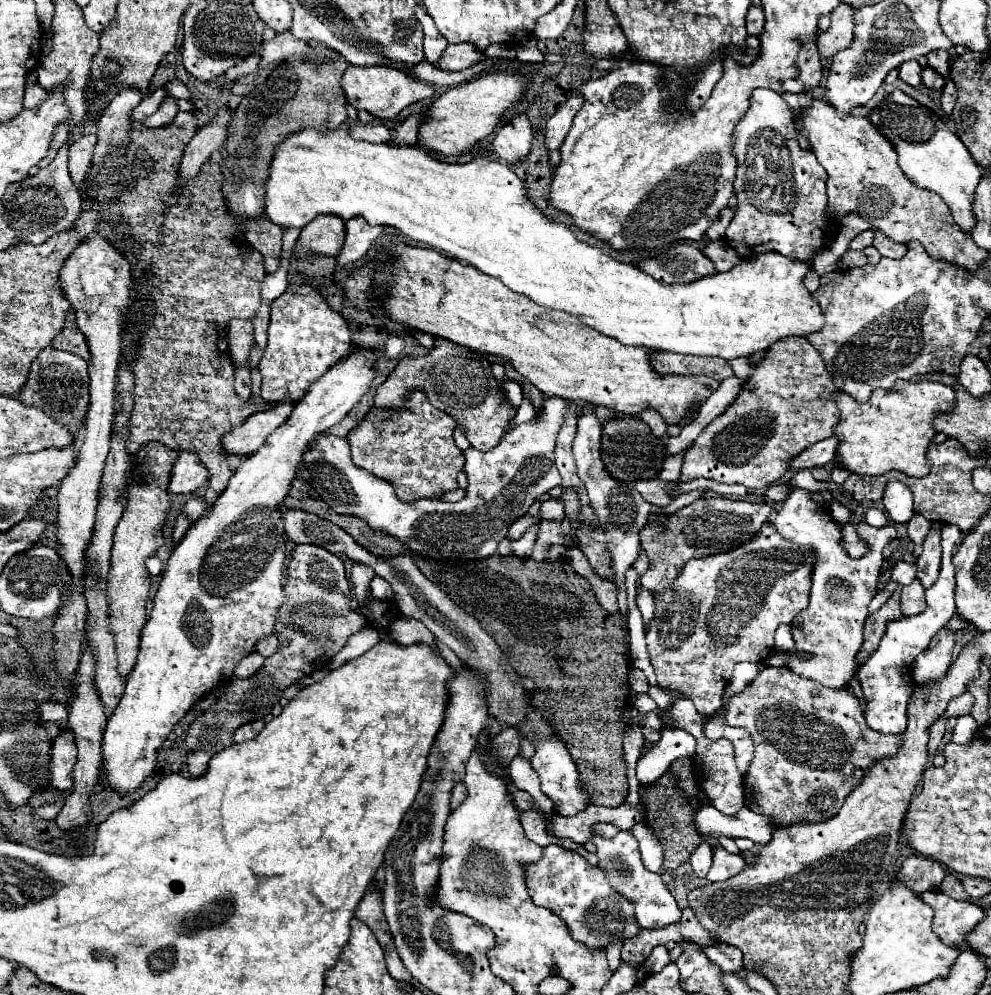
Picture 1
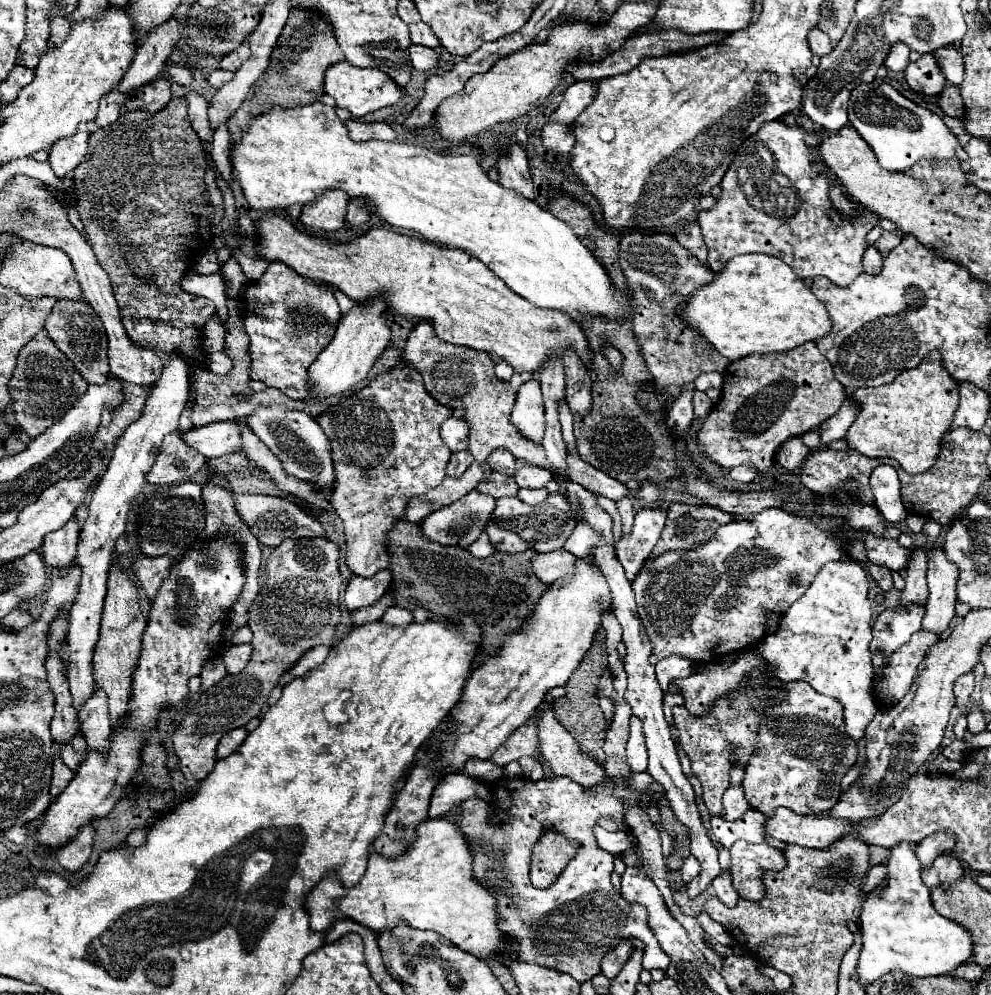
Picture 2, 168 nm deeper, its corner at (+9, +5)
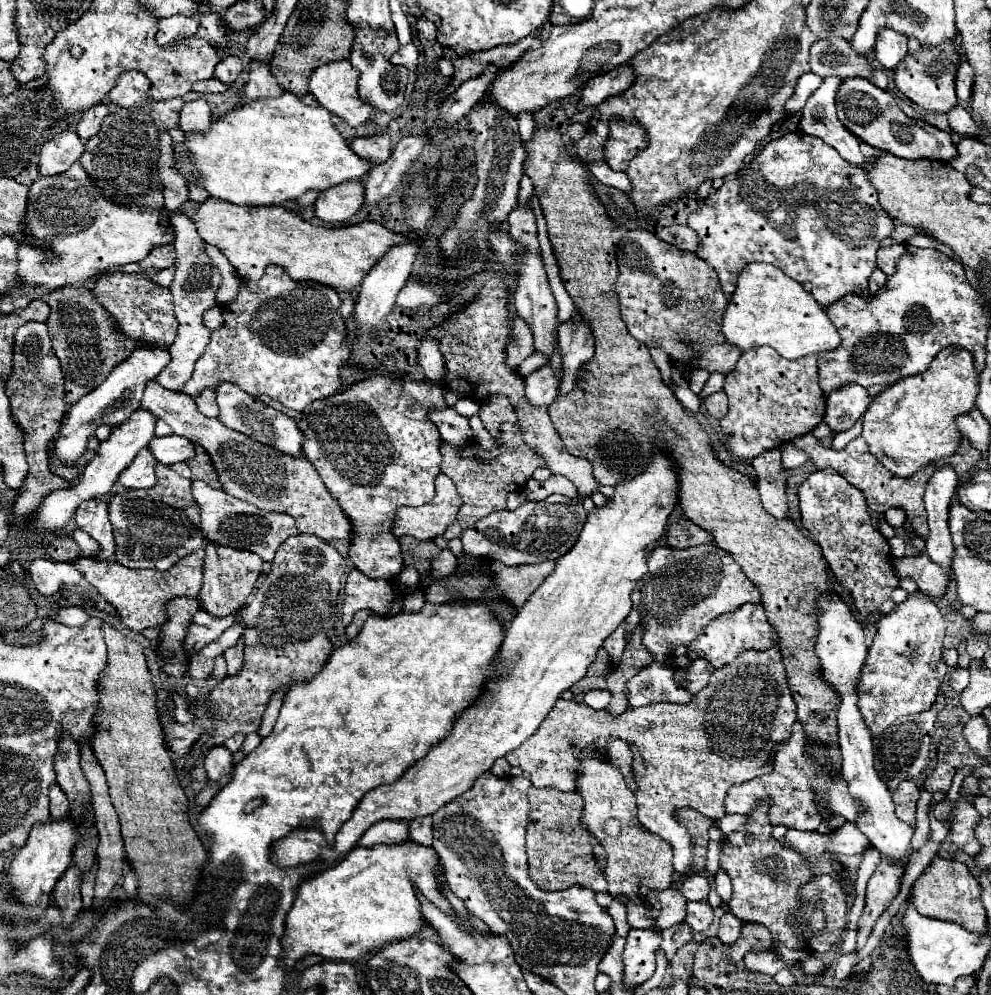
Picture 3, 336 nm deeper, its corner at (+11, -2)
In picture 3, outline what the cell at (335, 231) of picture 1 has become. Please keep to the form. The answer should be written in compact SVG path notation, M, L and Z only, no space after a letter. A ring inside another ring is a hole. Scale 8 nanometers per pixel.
M348 181L320 193L314 203L314 213L320 221L330 225L346 223L364 203L364 185L360 181Z

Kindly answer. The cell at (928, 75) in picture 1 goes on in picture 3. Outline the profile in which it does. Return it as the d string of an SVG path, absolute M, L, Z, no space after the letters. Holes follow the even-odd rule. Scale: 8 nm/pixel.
M944 41L942 45L934 49L920 47L914 53L908 53L906 59L898 65L894 71L894 83L898 91L902 91L910 101L914 101L918 107L938 113L948 113L956 103L956 91L954 91L954 77L956 77L956 65L958 65L958 53L954 47L954 41Z

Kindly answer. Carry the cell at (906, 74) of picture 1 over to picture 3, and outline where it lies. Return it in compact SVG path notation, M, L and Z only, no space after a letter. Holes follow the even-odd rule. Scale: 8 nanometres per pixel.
M884 29L876 41L874 55L884 69L896 69L898 63L906 57L906 37L892 29Z

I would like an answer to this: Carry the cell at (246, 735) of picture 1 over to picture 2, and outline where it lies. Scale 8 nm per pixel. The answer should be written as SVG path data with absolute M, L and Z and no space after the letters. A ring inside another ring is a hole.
M236 728L236 730L230 730L228 734L222 736L222 740L218 742L218 748L216 748L216 758L222 760L222 758L228 758L246 738L246 730L244 728Z

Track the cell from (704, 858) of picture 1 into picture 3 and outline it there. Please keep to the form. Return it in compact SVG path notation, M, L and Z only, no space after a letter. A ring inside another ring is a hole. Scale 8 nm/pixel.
M694 873L694 875L688 875L684 881L682 881L682 895L686 897L686 899L690 899L690 901L698 901L698 899L706 899L708 897L708 889L710 889L710 885L708 885L708 879L704 877L704 875L698 875L698 873Z

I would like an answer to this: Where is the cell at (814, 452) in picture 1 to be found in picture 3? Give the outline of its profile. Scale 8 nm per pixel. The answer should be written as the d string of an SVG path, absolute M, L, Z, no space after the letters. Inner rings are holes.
M846 385L826 397L824 421L832 433L848 431L868 409L870 395L860 385Z

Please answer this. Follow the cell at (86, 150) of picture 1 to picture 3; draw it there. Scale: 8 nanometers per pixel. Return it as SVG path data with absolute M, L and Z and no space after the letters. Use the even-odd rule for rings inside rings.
M68 129L58 133L56 137L52 137L42 145L42 151L38 157L40 175L52 177L68 171L70 165L74 165L82 157L82 153L84 153L84 143L76 135L76 131Z

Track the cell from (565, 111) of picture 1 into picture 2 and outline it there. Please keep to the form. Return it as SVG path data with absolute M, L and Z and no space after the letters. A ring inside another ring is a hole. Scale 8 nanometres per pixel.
M578 80L578 82L574 82L566 90L562 104L550 116L550 120L572 124L574 118L578 118L578 114L582 114L588 108L588 104L594 100L596 92L598 92L598 82L596 80Z

